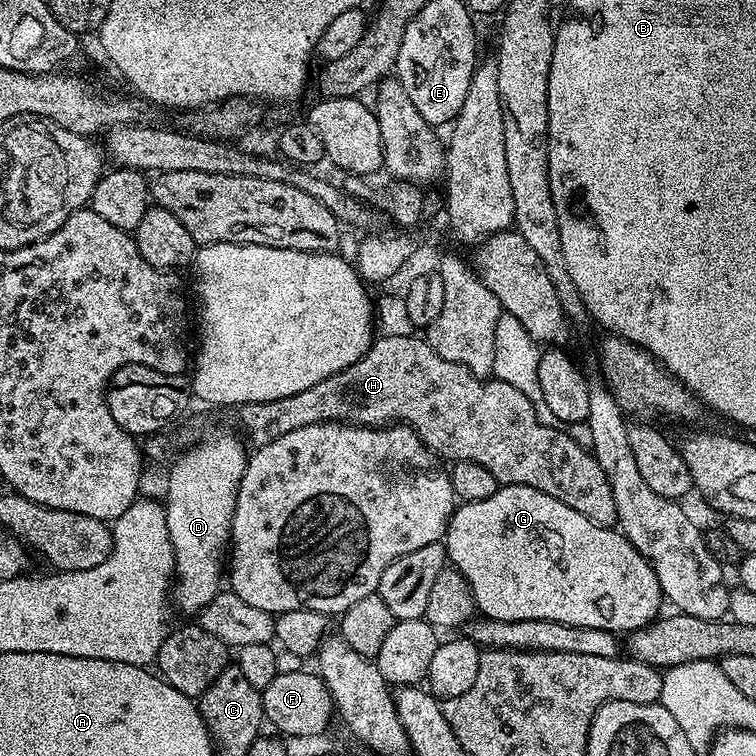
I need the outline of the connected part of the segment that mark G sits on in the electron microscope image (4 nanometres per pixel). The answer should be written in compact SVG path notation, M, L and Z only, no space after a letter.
M506 484L497 487L490 498L482 498L482 502L464 502L453 512L448 531L442 541L448 550L448 564L457 568L466 578L470 590L474 594L476 611L479 615L489 616L495 620L529 620L530 618L546 618L550 622L562 622L570 626L594 626L594 630L606 630L617 634L627 634L645 628L661 615L662 593L660 583L646 558L638 554L638 550L625 537L623 532L612 526L598 524L586 514L578 514L566 502L558 502L551 494L542 494L542 490L534 490L534 486L518 486Z

